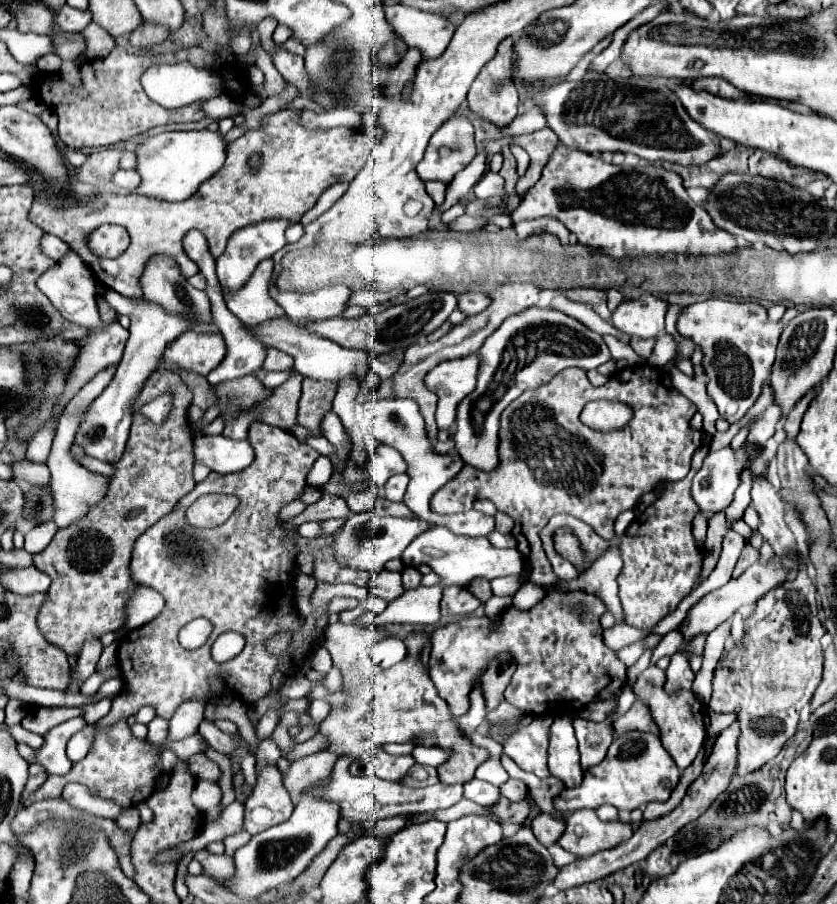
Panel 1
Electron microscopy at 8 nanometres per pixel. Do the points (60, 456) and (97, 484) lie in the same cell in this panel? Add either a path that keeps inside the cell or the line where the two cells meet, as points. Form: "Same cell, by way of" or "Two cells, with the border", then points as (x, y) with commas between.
Same cell, by way of (74, 479)

